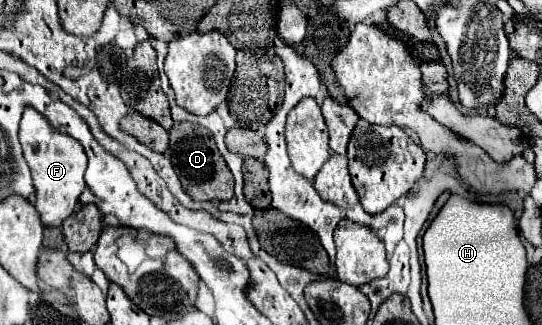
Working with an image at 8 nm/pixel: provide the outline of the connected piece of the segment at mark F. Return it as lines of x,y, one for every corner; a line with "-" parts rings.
25,107
21,125
19,125
19,143
23,147
25,161
31,169
33,185
35,185
35,207
41,215
43,225
59,227
63,219
67,219
75,205
79,203
79,195
85,189
85,167
87,167
87,155
83,151
83,145
77,139
71,139
69,135
63,135
63,131
57,131
39,115
39,111
33,111
33,107

